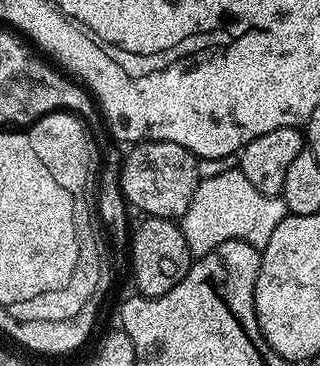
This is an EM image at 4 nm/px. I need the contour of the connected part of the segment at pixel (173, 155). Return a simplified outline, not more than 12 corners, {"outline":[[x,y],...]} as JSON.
{"outline":[[165,140],[127,149],[124,199],[179,221],[202,179],[190,150]]}

